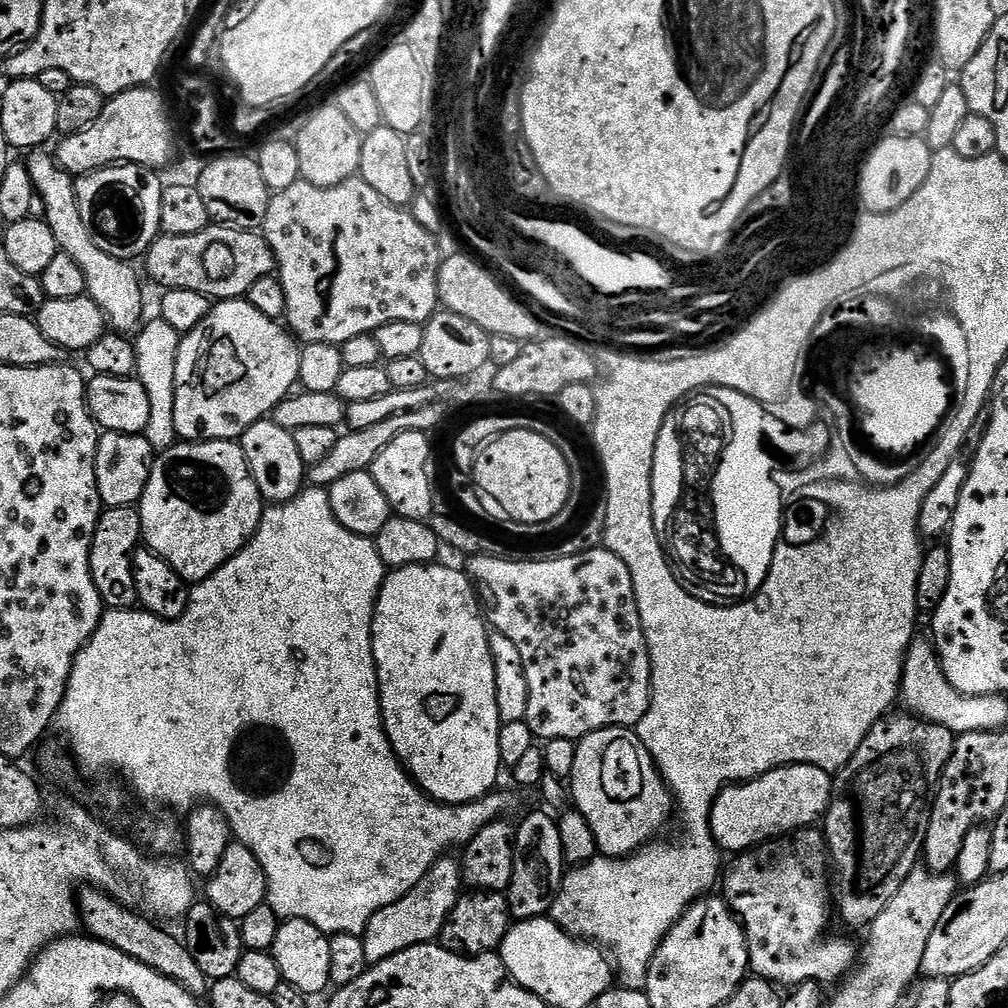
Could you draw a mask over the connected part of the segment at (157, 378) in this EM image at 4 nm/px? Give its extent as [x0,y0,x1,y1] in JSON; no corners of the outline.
[134,316,182,454]

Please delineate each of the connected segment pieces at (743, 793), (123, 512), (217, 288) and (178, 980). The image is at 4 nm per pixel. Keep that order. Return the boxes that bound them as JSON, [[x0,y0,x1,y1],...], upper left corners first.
[[710,764,832,854],[90,507,141,609],[147,226,277,302],[78,888,210,998]]

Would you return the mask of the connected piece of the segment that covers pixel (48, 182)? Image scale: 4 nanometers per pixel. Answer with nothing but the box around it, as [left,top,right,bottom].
[26,150,145,334]

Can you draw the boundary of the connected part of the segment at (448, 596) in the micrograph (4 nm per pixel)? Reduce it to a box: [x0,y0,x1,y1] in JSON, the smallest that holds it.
[372,562,502,804]

